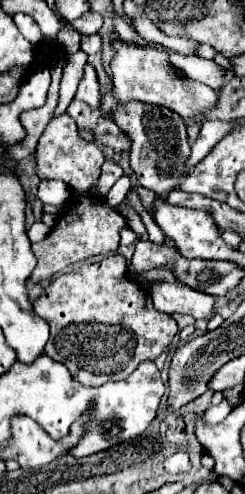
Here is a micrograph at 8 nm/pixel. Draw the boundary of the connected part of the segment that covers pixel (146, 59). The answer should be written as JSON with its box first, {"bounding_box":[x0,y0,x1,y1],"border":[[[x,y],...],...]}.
{"bounding_box":[111,42,217,120],"border":[[[115,42],[117,54],[111,60],[111,76],[113,76],[113,96],[119,102],[137,100],[145,104],[159,104],[173,112],[177,112],[181,118],[195,120],[197,116],[205,114],[207,108],[217,106],[217,94],[207,84],[195,82],[195,80],[181,80],[173,66],[167,62],[167,52],[163,46],[155,48],[137,48],[133,44]]]}

